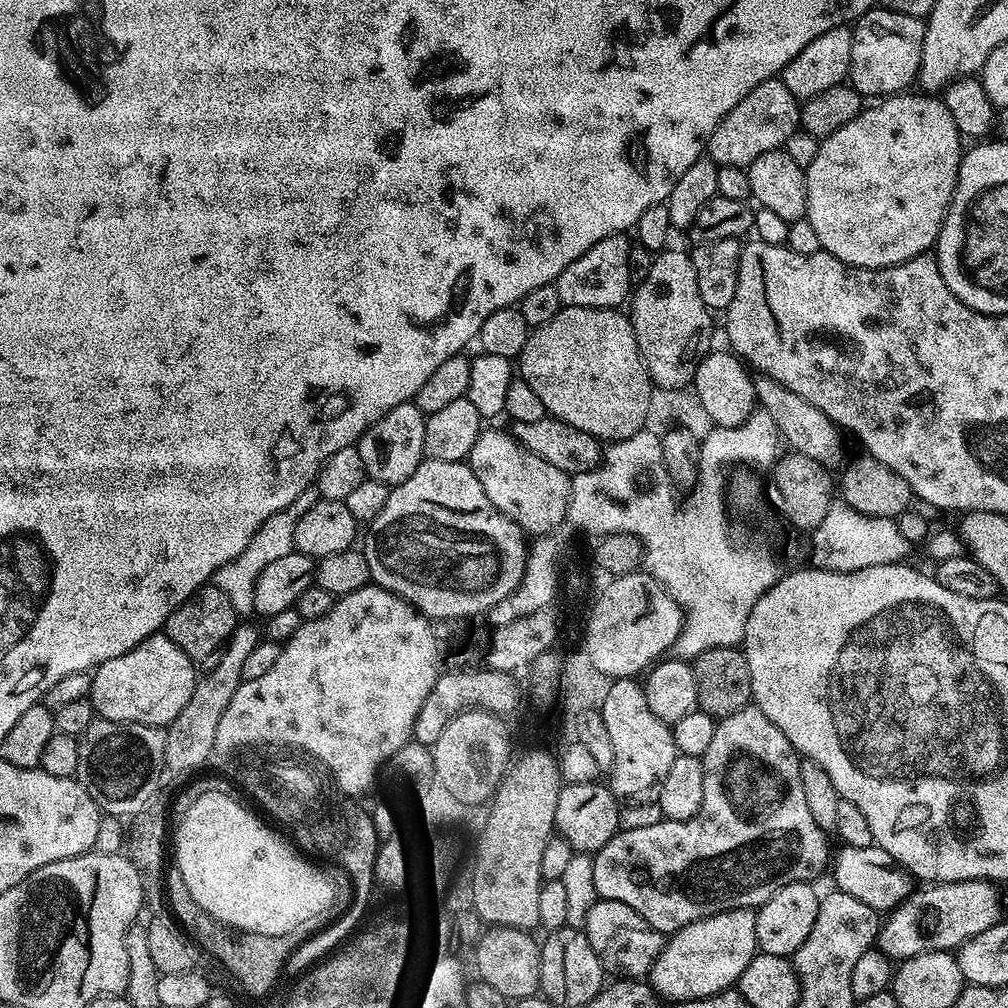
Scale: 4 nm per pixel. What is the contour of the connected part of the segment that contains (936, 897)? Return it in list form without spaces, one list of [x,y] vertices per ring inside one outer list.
[[[963,880],[932,884],[913,891],[902,904],[887,913],[880,925],[878,947],[889,960],[899,962],[923,952],[947,952],[959,949],[970,938],[1001,923],[1000,892],[991,880]]]

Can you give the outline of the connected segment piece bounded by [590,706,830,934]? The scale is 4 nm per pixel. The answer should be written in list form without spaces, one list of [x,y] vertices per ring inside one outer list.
[[[749,706],[738,710],[734,714],[723,717],[717,723],[714,730],[714,739],[710,741],[710,746],[706,749],[706,754],[702,757],[704,762],[704,797],[700,812],[694,818],[689,820],[661,820],[657,825],[643,827],[642,829],[623,829],[617,832],[616,836],[602,846],[600,851],[595,853],[592,864],[592,878],[590,877],[591,887],[596,890],[600,896],[599,899],[604,902],[615,902],[617,905],[634,910],[640,917],[648,923],[649,929],[655,930],[661,934],[671,934],[679,928],[690,926],[690,922],[698,922],[707,916],[713,916],[719,912],[728,912],[731,908],[750,908],[757,909],[765,904],[782,886],[791,884],[802,884],[815,881],[815,876],[820,876],[824,872],[824,867],[829,867],[830,854],[828,858],[828,840],[825,829],[814,822],[810,815],[806,803],[806,790],[802,782],[802,770],[800,769],[801,757],[795,748],[782,734],[778,728],[766,716],[762,710],[755,706]]]

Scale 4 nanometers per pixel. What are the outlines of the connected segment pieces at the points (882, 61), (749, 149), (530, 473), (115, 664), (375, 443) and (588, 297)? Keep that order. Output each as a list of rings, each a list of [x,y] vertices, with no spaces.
[[[879,6],[855,21],[848,80],[861,97],[887,98],[903,93],[917,83],[924,49],[924,20],[894,14]]]
[[[773,78],[754,86],[730,114],[726,114],[710,134],[706,149],[707,159],[717,166],[738,166],[747,169],[754,158],[783,149],[784,144],[800,128],[800,104],[796,96],[786,90],[783,79]]]
[[[488,426],[481,431],[474,450],[467,458],[474,478],[482,482],[486,498],[506,518],[510,518],[528,534],[552,534],[559,524],[563,525],[568,518],[568,503],[572,493],[572,476],[550,466],[546,458],[540,458],[515,436],[511,431]]]
[[[157,634],[146,638],[134,650],[102,662],[92,672],[90,699],[95,715],[119,724],[167,726],[182,714],[182,706],[190,702],[198,679],[196,668],[194,661],[178,650],[168,636]]]
[[[399,404],[394,406],[381,420],[374,422],[365,430],[358,441],[364,475],[367,479],[377,480],[389,486],[406,482],[414,470],[418,470],[424,455],[424,421],[426,413],[415,404]]]
[[[627,235],[607,236],[602,238],[582,258],[570,262],[566,270],[556,279],[556,289],[561,305],[565,308],[582,306],[583,308],[615,308],[621,307],[620,303],[627,301],[630,289],[633,287],[632,271],[630,270],[630,240]]]

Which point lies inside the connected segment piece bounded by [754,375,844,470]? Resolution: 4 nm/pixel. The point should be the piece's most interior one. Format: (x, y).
(804, 428)

